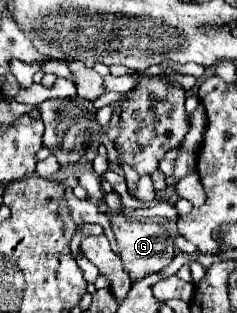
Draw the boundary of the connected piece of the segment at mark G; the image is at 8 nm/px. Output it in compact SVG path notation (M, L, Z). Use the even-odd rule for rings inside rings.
M113 215L111 217L111 227L115 233L115 239L121 249L121 259L125 265L125 271L133 281L139 281L151 273L161 271L171 263L175 257L175 237L165 229L161 223L153 221L129 221L123 215Z

